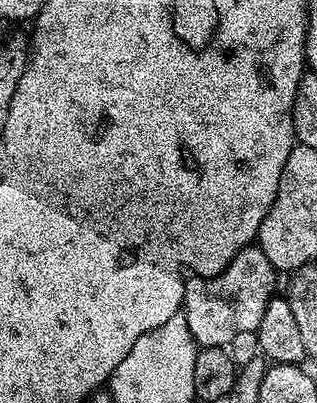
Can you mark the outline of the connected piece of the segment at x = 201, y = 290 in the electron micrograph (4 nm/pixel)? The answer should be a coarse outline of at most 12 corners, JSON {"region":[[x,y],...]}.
{"region":[[257,244],[217,276],[188,281],[181,310],[196,347],[258,331],[276,293]]}

